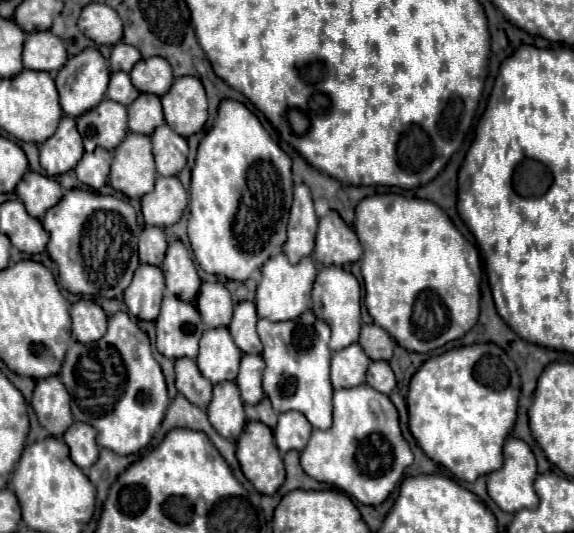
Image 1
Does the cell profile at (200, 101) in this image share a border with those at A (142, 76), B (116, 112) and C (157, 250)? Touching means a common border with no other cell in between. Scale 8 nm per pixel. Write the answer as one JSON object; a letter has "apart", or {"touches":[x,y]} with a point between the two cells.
{"A":{"touches":[169,88]},"B":"apart","C":"apart"}

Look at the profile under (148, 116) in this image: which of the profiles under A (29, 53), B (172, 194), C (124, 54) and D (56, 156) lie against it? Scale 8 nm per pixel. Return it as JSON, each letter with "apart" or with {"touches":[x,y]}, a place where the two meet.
{"A":"apart","B":"apart","C":"apart","D":"apart"}

